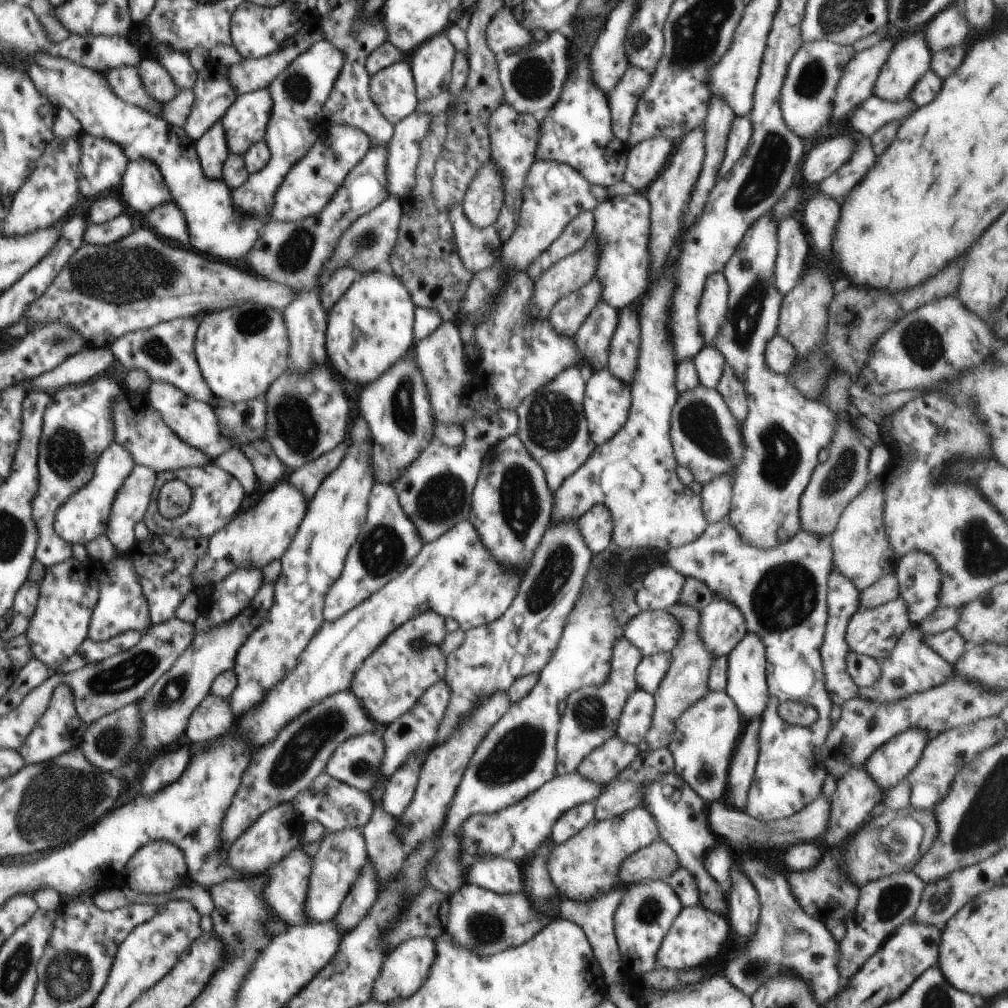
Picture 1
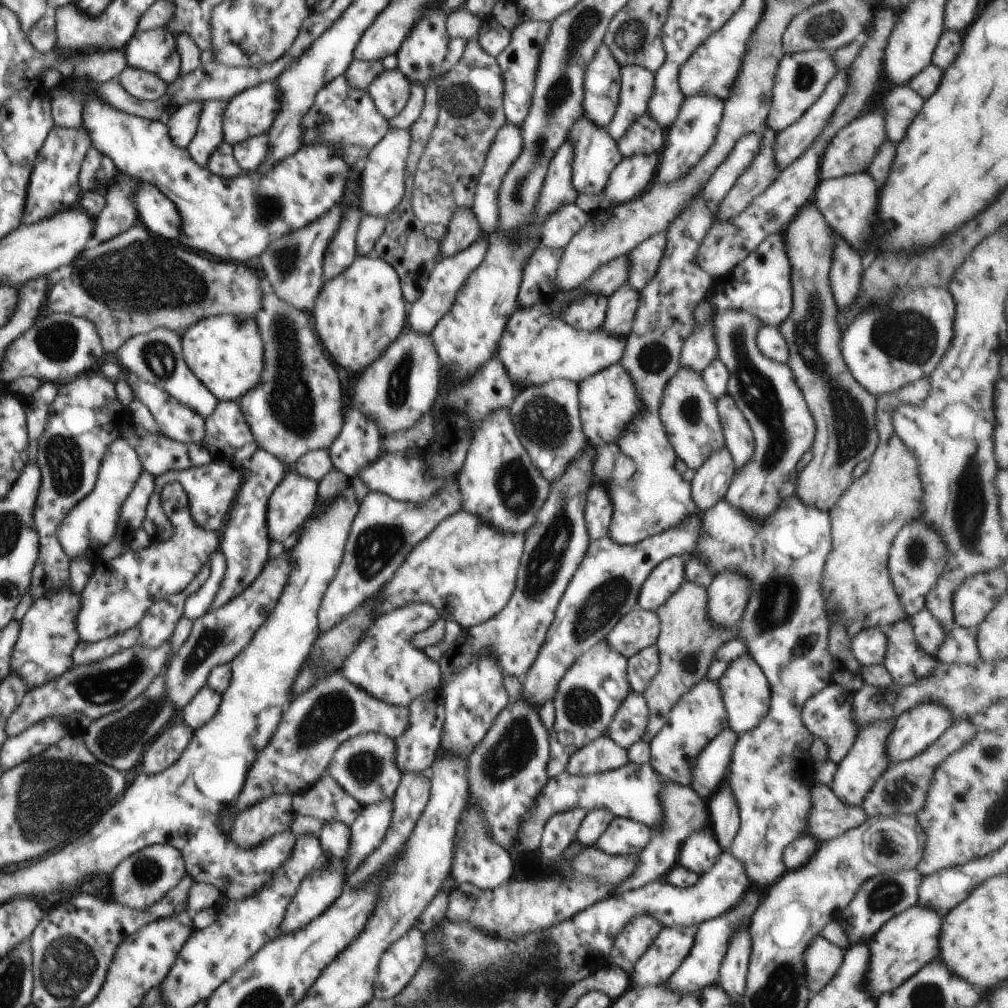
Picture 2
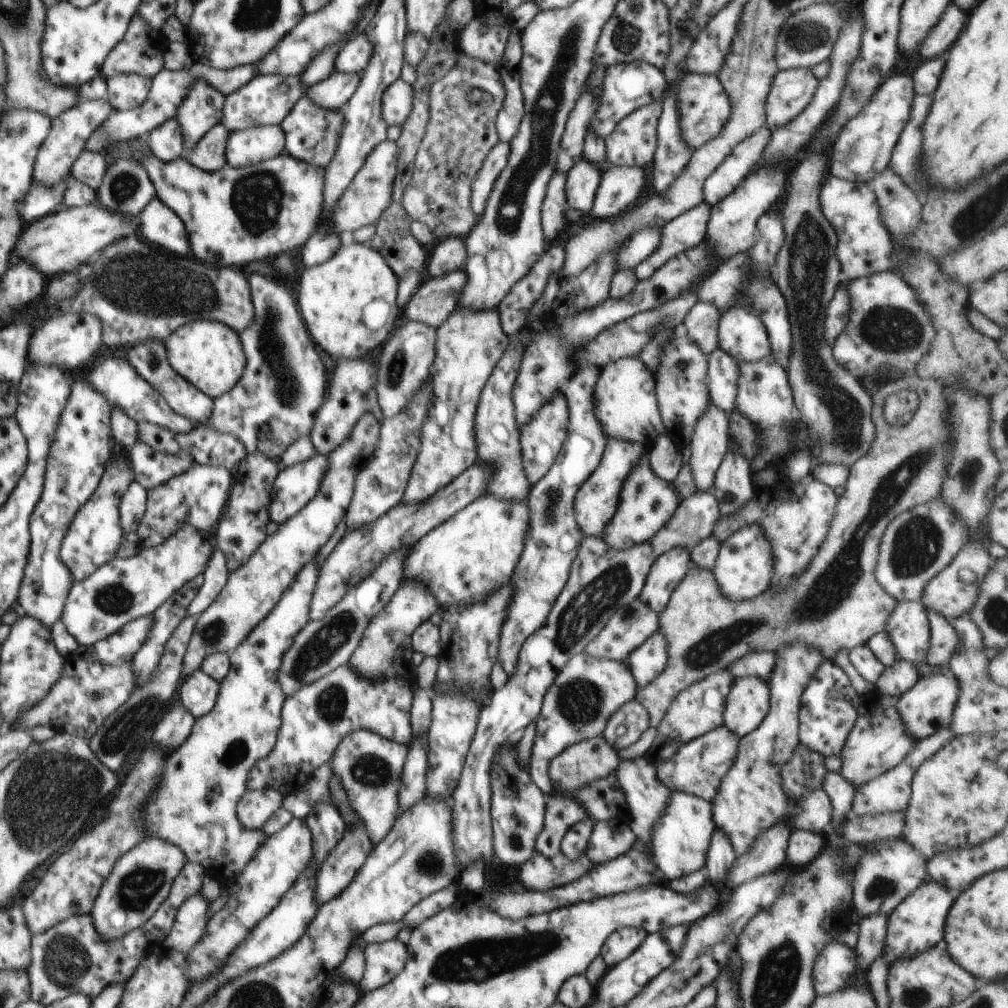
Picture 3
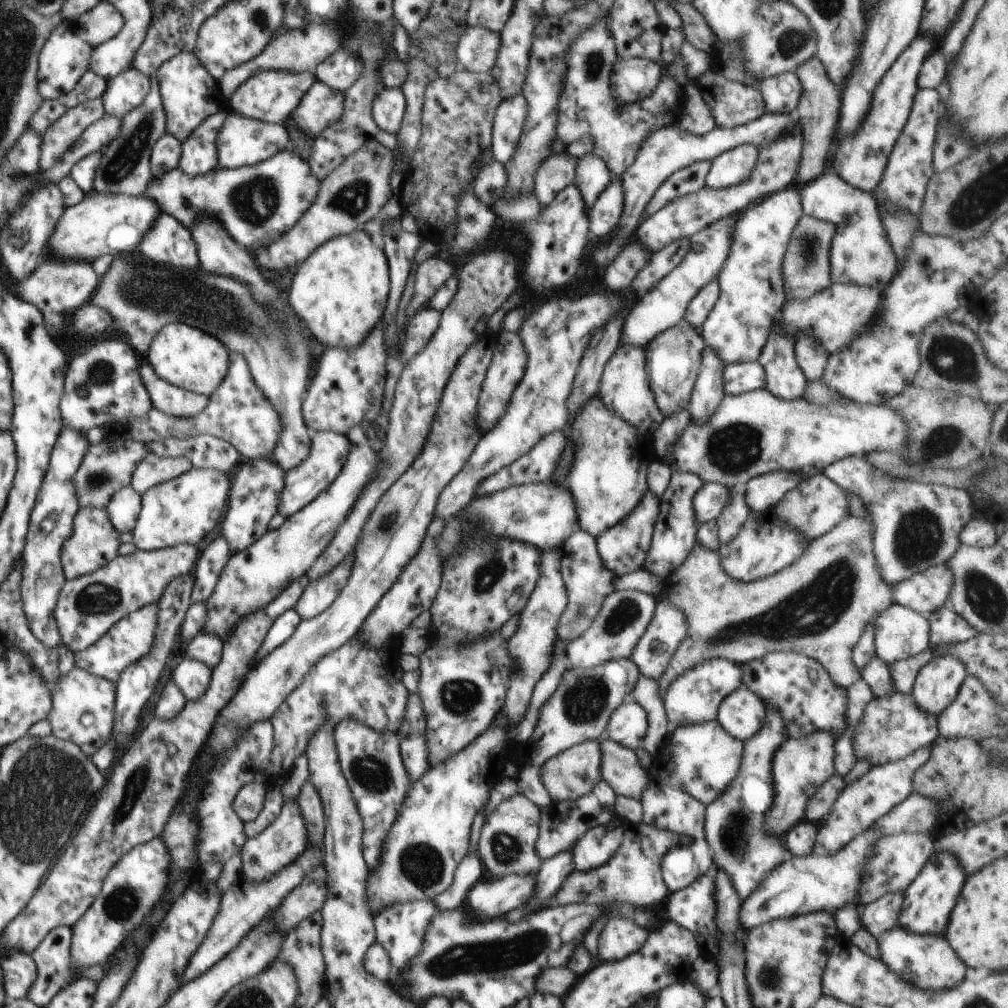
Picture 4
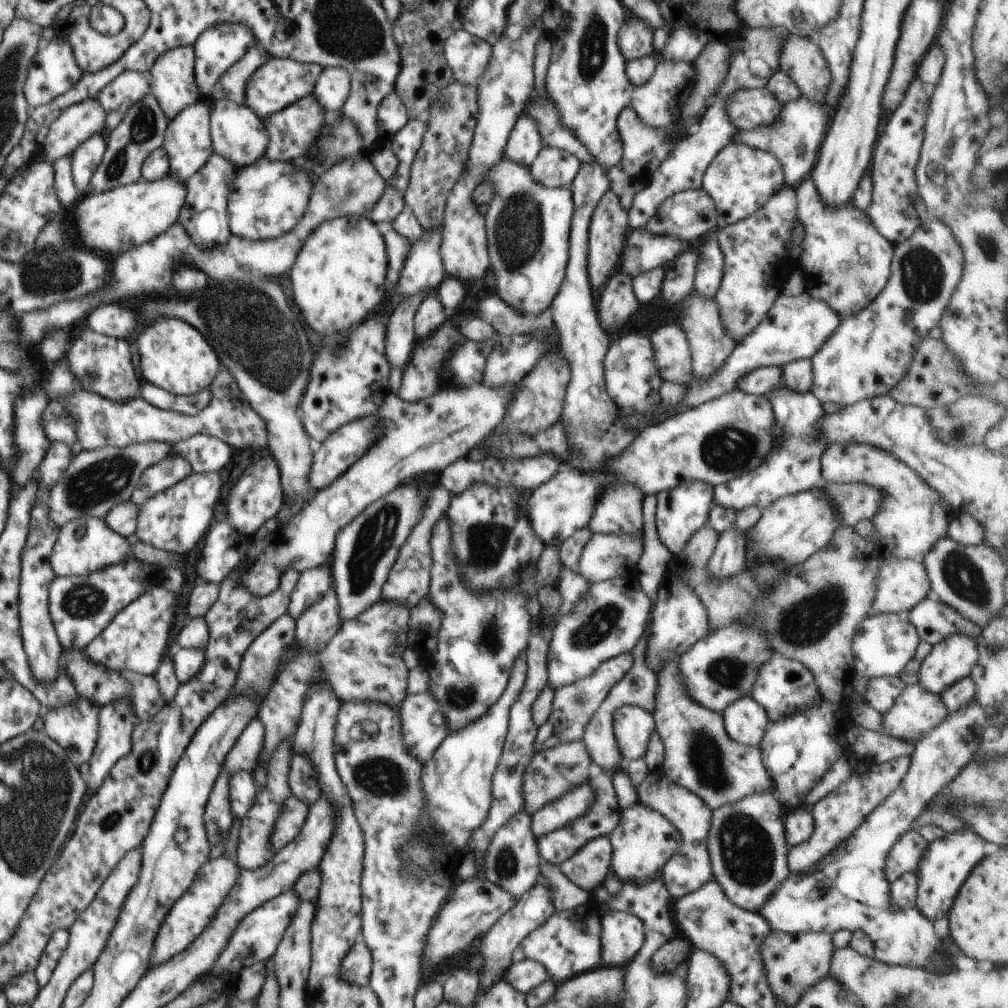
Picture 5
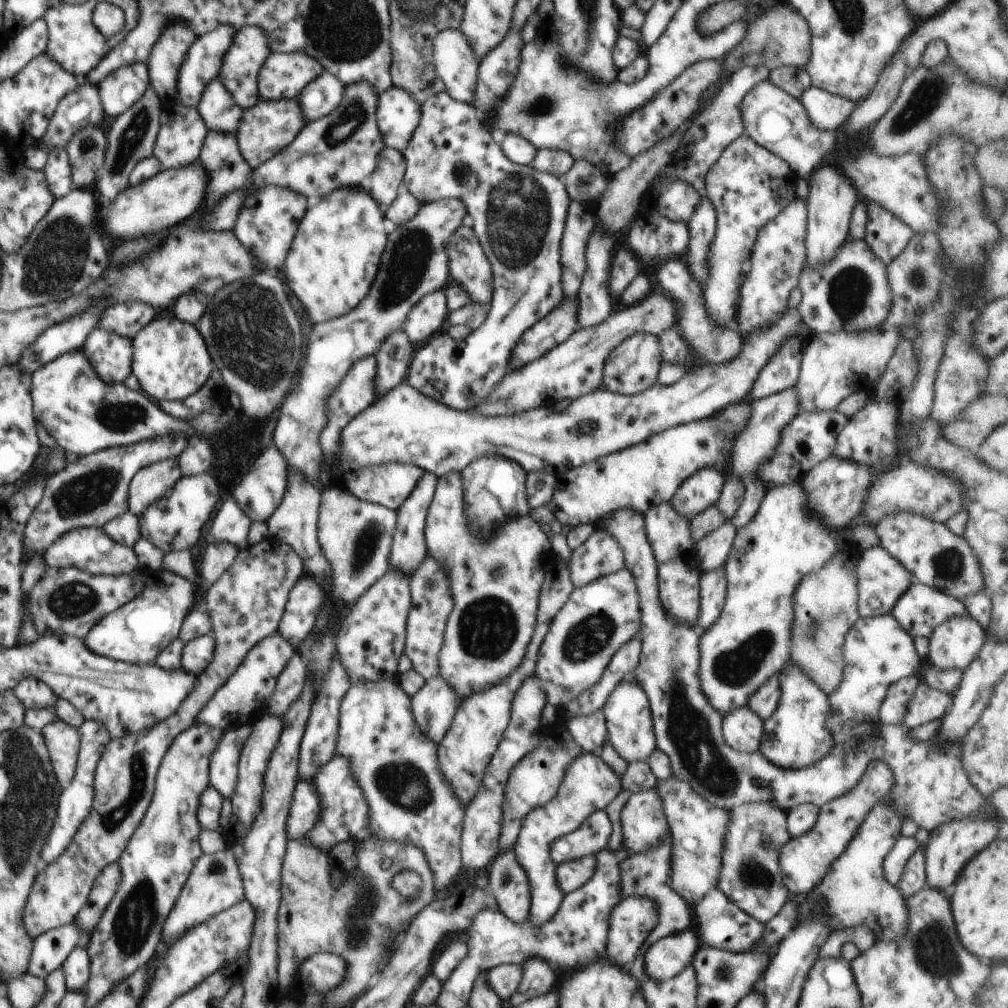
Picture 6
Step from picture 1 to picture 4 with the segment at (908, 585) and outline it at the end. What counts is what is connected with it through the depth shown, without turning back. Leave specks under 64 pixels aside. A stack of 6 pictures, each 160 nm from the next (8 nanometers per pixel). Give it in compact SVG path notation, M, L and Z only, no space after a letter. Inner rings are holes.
M857 455L828 466L824 474L862 500L873 522L877 569L889 587L948 562L959 549L962 529L971 521L973 511L972 496L966 489L900 480L874 468Z

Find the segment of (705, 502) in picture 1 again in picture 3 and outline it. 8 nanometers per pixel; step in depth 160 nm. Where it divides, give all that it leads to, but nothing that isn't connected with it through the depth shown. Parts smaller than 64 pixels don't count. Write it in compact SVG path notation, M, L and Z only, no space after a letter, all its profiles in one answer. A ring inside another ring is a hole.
M711 404L704 418L696 423L689 448L696 492L712 491L717 470L729 449L728 414Z

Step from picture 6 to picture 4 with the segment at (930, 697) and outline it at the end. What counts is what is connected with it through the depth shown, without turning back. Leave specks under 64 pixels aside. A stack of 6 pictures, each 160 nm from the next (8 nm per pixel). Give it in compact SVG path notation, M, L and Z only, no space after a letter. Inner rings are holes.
M898 691L882 696L882 698L874 697L865 707L859 725L856 725L855 731L852 735L853 749L858 761L868 761L872 767L878 765L885 765L897 760L906 758L915 750L925 747L926 745L933 745L939 735L939 726L937 718L934 715L925 713L920 710L911 697L911 694L902 694Z

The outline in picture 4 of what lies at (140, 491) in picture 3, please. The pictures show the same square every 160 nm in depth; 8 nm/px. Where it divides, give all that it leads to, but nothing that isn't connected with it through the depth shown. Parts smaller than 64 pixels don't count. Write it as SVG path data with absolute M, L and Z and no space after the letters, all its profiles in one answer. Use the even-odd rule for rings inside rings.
M131 484L115 492L105 506L110 522L121 534L133 531L141 508L141 494Z

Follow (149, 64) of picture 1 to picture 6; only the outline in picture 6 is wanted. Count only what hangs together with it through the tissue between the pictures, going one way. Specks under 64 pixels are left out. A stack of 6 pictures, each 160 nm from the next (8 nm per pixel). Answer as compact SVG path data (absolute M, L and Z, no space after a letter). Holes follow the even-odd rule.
M144 63L121 66L97 84L103 111L110 118L126 112L149 87L149 70Z

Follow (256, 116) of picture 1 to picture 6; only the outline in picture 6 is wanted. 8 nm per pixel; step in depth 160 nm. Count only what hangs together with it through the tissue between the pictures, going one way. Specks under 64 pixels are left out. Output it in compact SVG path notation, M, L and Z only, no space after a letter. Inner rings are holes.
M270 53L258 73L258 98L282 101L298 98L301 90L324 72L323 66L304 53Z

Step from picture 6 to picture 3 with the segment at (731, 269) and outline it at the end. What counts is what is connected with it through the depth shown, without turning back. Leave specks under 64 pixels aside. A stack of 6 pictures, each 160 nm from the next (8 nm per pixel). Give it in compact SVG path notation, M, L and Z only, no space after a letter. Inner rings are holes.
M764 126L739 142L704 182L704 202L709 206L716 205L732 194L749 172L757 166L770 141L771 130Z

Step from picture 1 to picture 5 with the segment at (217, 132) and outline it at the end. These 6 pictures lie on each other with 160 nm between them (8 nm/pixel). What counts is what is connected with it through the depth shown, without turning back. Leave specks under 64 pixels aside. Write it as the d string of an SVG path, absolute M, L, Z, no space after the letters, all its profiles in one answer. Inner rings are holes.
M193 46L176 47L160 55L155 60L148 76L150 79L149 92L158 100L168 122L174 120L184 109L198 101L203 101L203 94L199 92L195 77L195 50Z

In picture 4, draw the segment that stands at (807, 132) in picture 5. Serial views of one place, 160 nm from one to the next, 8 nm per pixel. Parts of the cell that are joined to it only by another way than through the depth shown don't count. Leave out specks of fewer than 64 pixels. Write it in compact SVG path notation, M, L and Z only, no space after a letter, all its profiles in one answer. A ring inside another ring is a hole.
M765 113L760 118L754 119L745 125L731 129L714 127L708 134L694 136L681 131L674 125L660 125L660 129L651 132L639 153L632 163L619 177L623 180L624 187L624 210L619 218L615 234L606 238L604 244L596 246L594 250L594 268L606 268L629 244L630 236L635 234L640 221L644 219L645 208L660 188L660 185L672 176L677 170L688 166L696 161L711 161L724 151L734 147L753 144L760 150L760 146L766 146L780 138L782 133L793 130L795 115L777 115Z

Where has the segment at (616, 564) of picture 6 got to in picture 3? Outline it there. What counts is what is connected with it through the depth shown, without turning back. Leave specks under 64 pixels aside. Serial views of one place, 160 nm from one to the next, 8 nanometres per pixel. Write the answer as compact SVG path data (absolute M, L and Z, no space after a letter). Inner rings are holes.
M651 443L645 447L640 462L625 478L620 491L619 505L604 529L602 537L610 548L624 550L632 545L648 542L656 534L656 531L659 531L668 522L683 500L681 494L674 487L674 482L666 482L653 473L648 454L650 445Z

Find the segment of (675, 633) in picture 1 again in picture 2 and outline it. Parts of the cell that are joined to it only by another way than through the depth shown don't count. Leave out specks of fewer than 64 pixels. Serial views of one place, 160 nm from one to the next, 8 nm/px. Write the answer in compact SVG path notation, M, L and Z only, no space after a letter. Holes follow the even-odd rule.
M634 607L625 614L608 634L605 641L620 651L626 658L655 645L660 634L657 613Z

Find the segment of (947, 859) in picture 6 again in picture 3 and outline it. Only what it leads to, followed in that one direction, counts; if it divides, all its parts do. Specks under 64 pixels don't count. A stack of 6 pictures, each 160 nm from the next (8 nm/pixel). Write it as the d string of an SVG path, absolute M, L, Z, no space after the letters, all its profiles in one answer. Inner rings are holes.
M928 880L909 894L888 916L883 959L892 965L895 961L921 955L943 942L945 922L956 895L938 883Z

